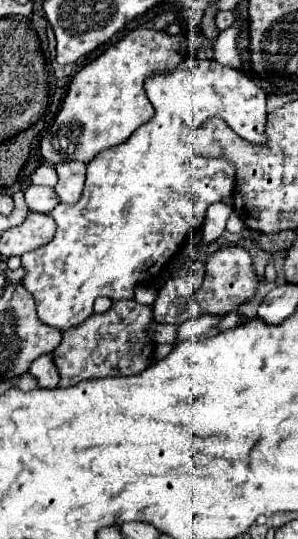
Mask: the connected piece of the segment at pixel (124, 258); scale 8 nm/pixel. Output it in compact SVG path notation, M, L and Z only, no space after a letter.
M191 55L169 75L155 75L149 79L145 89L151 105L155 107L153 119L139 127L129 141L103 151L87 165L87 181L81 199L75 205L59 203L57 209L51 211L51 217L57 223L55 239L45 247L21 257L25 269L21 283L35 299L37 317L45 325L59 331L79 327L85 319L89 319L93 315L93 301L97 297L109 297L111 301L133 299L135 287L141 283L151 283L181 251L183 237L191 229L203 225L207 207L233 193L235 165L229 159L193 159L185 153L185 159L179 159L181 145L189 131L197 129L209 117L223 117L241 139L253 145L267 143L267 95L247 73L225 67L217 61L199 61Z

